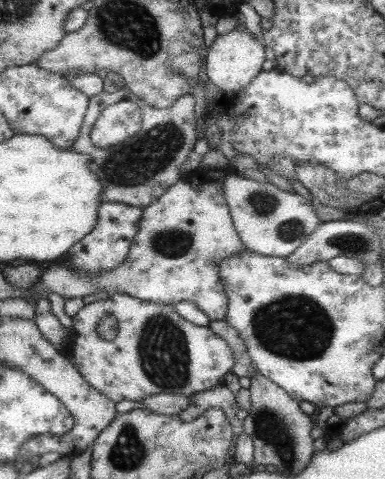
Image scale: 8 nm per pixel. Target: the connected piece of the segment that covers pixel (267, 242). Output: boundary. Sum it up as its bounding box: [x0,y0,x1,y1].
[224,171,322,257]

